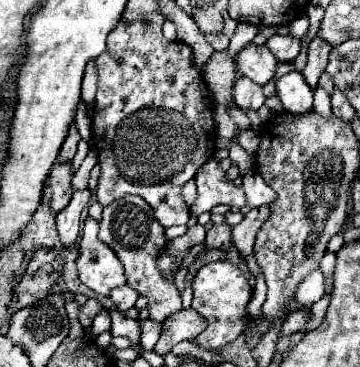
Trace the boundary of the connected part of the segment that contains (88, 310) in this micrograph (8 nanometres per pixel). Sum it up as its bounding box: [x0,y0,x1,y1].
[80,299,102,329]

